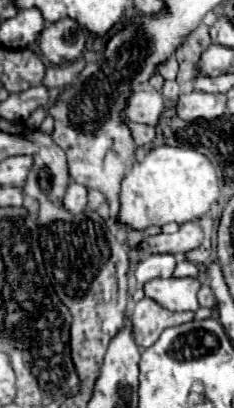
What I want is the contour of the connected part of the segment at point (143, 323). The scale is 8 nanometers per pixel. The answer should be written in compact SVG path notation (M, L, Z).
M143 298L133 306L131 326L133 336L141 348L149 348L165 328L179 326L193 320L193 312L171 312L151 298Z

